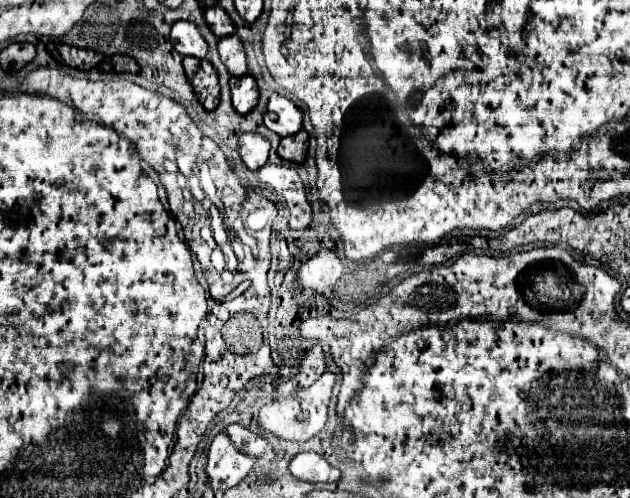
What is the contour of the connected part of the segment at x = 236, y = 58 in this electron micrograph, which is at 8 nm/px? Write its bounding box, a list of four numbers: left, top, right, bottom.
[218,34,248,76]

